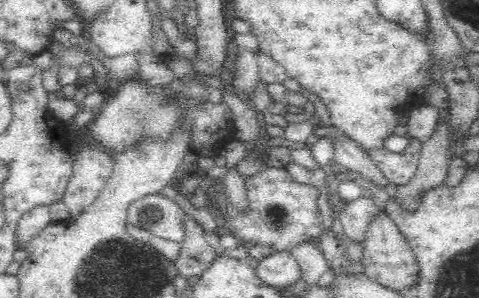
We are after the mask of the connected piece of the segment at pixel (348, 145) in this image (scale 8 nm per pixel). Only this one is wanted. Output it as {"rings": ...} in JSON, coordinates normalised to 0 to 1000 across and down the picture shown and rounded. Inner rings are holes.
{"rings":[[[664,423],[653,433],[653,446],[660,456],[670,456],[672,450],[687,456],[693,450],[701,463],[701,480],[697,480],[697,540],[714,554],[714,560],[747,581],[752,594],[772,604],[772,624],[779,634],[806,628],[812,617],[806,587],[770,530],[766,510],[735,466],[708,453],[701,430],[695,423]]]}

